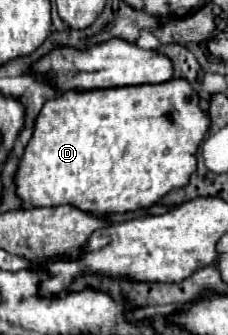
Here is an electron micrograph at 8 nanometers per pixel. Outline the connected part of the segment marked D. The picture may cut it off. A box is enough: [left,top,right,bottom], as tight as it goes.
[17,79,209,215]

